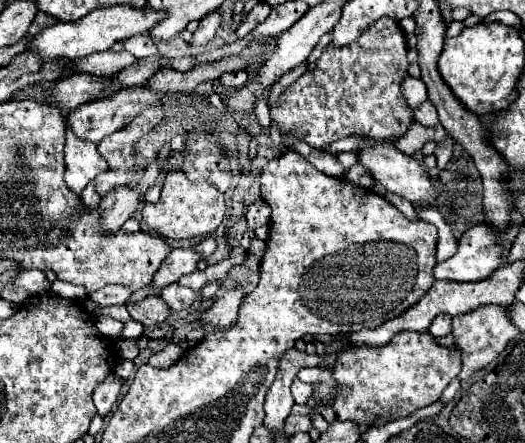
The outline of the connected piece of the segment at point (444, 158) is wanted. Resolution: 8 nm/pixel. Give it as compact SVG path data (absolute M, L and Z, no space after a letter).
M446 137L442 143L438 143L438 151L434 153L438 159L438 169L446 169L448 161L452 157L452 145L454 145L454 141L450 137Z

